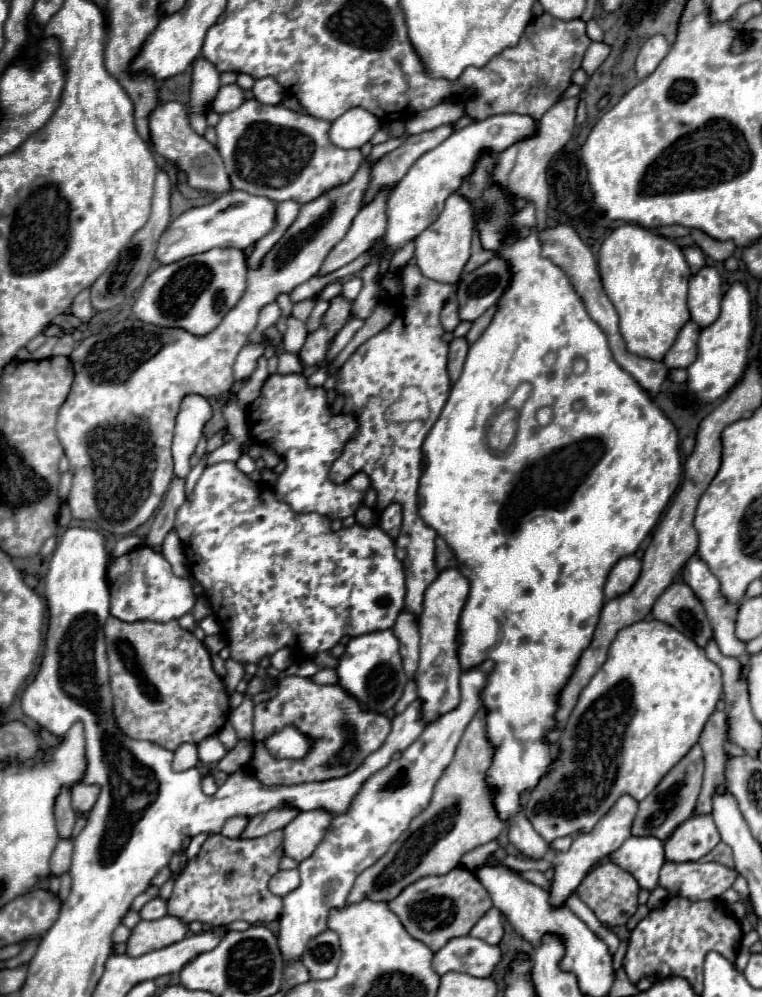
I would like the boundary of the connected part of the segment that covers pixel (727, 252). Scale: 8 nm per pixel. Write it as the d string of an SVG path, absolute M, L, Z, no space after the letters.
M698 229L692 231L692 239L704 251L704 255L710 257L712 261L726 261L736 249L736 245L732 241L716 241Z

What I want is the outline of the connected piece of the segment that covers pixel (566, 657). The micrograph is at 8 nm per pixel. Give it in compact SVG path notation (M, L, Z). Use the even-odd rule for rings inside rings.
M482 151L472 173L468 173L464 177L464 183L460 185L460 189L456 191L458 195L466 197L472 205L474 211L484 211L482 215L474 215L474 229L480 235L480 243L486 251L494 251L498 257L502 257L508 263L508 271L512 271L512 283L508 283L508 291L504 291L504 295L498 299L496 303L496 313L490 321L490 325L486 327L486 331L480 335L480 339L470 347L464 369L460 379L456 381L456 385L450 391L450 397L438 417L438 421L434 423L432 431L428 433L426 441L424 441L424 477L420 479L420 487L418 487L418 507L420 507L420 517L422 521L432 527L438 535L442 535L446 539L446 543L454 549L458 561L460 561L460 571L470 579L470 595L466 601L466 607L462 611L462 619L460 619L460 665L462 669L470 669L474 665L478 665L484 659L492 659L494 661L494 671L488 677L488 685L482 691L482 707L486 707L486 735L490 739L490 743L496 749L494 753L494 761L492 767L488 769L488 783L492 787L496 787L496 809L500 819L508 821L508 829L510 829L510 841L514 847L518 847L526 857L534 857L540 859L546 851L548 851L548 843L532 829L530 821L520 815L520 795L534 787L538 783L538 779L546 773L550 761L552 761L552 745L546 745L542 741L542 737L546 735L546 731L554 725L554 711L556 711L556 695L558 691L566 685L566 681L572 675L572 669L580 657L580 653L590 645L592 633L596 629L598 617L600 617L600 609L604 605L604 583L606 577L610 573L610 569L614 567L614 563L626 555L632 555L638 545L642 543L642 539L654 529L654 525L658 523L664 507L668 505L670 497L676 493L680 479L682 479L682 465L680 465L680 455L678 455L678 431L672 425L672 421L662 413L662 409L648 397L646 391L642 391L642 387L636 383L636 379L632 379L632 375L628 375L614 359L612 359L612 351L608 347L608 339L604 335L604 331L600 331L600 327L590 319L584 301L580 299L580 295L574 291L568 275L556 267L550 259L542 257L542 247L540 247L540 237L538 237L538 229L536 229L536 209L534 203L530 203L528 199L516 197L506 193L498 183L492 181L492 169L496 165L496 155L492 155L490 151ZM528 227L530 235L516 239L514 243L506 243L504 239L510 235L516 235L520 229ZM576 359L584 359L586 361L586 371L584 373L574 373L574 361ZM522 383L530 383L532 385L532 393L526 401L526 405L520 409L520 417L518 417L518 435L512 443L512 447L508 449L508 453L496 455L492 451L488 451L486 445L486 423L488 419L496 413L498 407L502 407L506 403L506 399L510 399L510 395L514 393L514 389ZM576 399L584 401L584 409L580 413L576 413L572 409L572 403ZM542 407L550 407L554 413L554 419L550 425L542 427L536 421L536 411ZM474 609L494 609L498 613L504 613L504 617L500 619L502 625L502 637L500 641L490 647L488 651L480 649L480 639L472 639L472 633L468 633L470 629L470 615L474 615Z

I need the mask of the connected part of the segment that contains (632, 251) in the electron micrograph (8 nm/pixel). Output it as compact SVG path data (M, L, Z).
M620 225L602 243L598 253L598 269L602 285L620 315L620 333L630 353L662 361L676 341L676 335L690 319L686 305L690 267L682 249L640 225Z

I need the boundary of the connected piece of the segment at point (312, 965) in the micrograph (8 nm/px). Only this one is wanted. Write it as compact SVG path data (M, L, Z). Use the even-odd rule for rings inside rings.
M324 931L314 937L304 951L302 963L308 967L312 979L330 979L340 961L340 943L334 931Z

